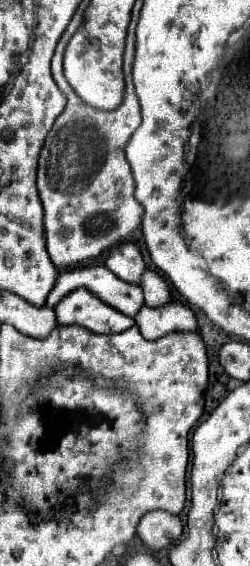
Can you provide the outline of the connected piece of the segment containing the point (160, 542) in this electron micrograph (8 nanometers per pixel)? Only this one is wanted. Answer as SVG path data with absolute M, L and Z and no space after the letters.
M156 510L148 512L138 524L138 538L150 550L162 550L182 536L182 522L178 516Z

